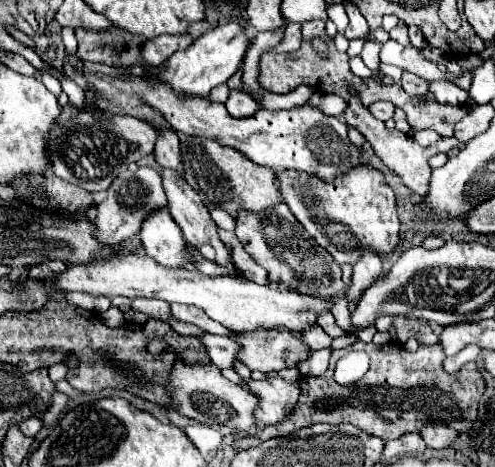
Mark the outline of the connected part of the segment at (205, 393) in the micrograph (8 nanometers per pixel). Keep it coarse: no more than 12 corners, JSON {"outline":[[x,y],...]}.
{"outline":[[175,363],[171,407],[249,433],[259,399],[215,365]]}

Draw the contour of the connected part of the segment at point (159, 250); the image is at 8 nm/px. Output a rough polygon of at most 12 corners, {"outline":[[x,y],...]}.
{"outline":[[167,209],[143,221],[145,255],[167,269],[195,269]]}

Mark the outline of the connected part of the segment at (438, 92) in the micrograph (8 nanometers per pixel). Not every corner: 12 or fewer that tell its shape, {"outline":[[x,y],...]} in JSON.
{"outline":[[433,81],[437,101],[465,105],[467,91],[449,81]]}

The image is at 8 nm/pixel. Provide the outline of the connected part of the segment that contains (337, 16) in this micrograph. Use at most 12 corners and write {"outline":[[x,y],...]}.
{"outline":[[331,5],[327,9],[329,19],[343,35],[349,17],[343,5]]}

